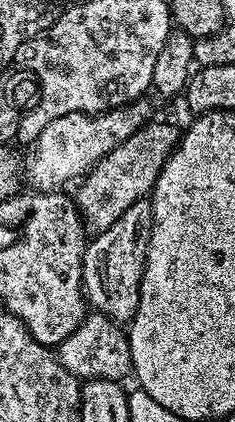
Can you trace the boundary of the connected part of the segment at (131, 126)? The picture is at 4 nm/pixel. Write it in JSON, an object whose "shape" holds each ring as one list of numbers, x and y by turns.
{"shape":[[139,99,129,105,109,109,106,113,73,113,52,119,52,123,33,138,34,146,26,157,26,181,30,184,27,186,38,191,58,191,65,181,77,182,101,157,108,156,117,145,124,143,124,139,147,124,151,117,149,103,146,99]]}

